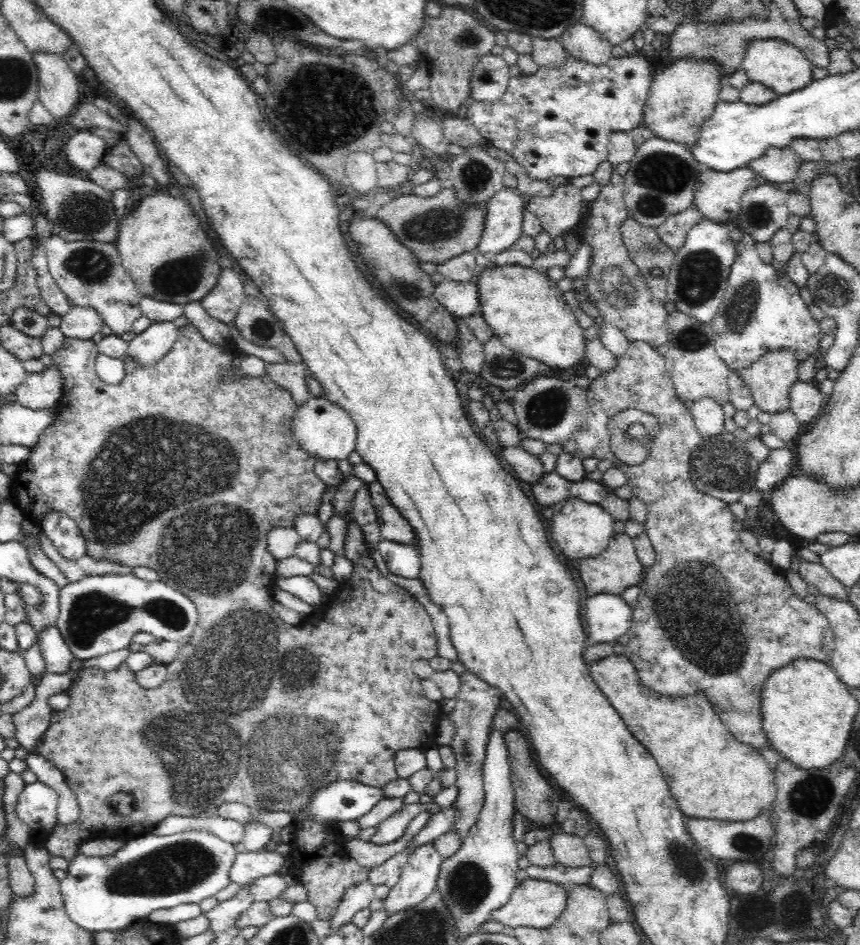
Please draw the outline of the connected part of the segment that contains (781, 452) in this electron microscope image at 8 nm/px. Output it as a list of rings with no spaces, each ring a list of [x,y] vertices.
[[[789,445],[778,450],[770,450],[769,456],[759,464],[755,476],[755,489],[767,495],[776,486],[781,485],[792,476],[795,462]]]

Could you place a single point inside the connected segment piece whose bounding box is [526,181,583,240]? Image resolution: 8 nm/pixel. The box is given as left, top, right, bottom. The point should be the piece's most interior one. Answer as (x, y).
(557, 213)

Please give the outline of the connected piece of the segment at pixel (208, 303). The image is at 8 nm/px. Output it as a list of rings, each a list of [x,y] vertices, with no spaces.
[[[223,268],[214,288],[201,300],[201,305],[212,318],[230,325],[244,300],[244,285],[238,273]]]

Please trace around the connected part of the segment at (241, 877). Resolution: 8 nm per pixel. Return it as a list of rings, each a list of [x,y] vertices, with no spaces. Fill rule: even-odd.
[[[271,851],[237,853],[236,860],[230,868],[231,884],[224,890],[220,890],[215,898],[219,902],[234,898],[242,890],[242,887],[246,887],[257,879],[278,874],[285,861],[286,856]]]

